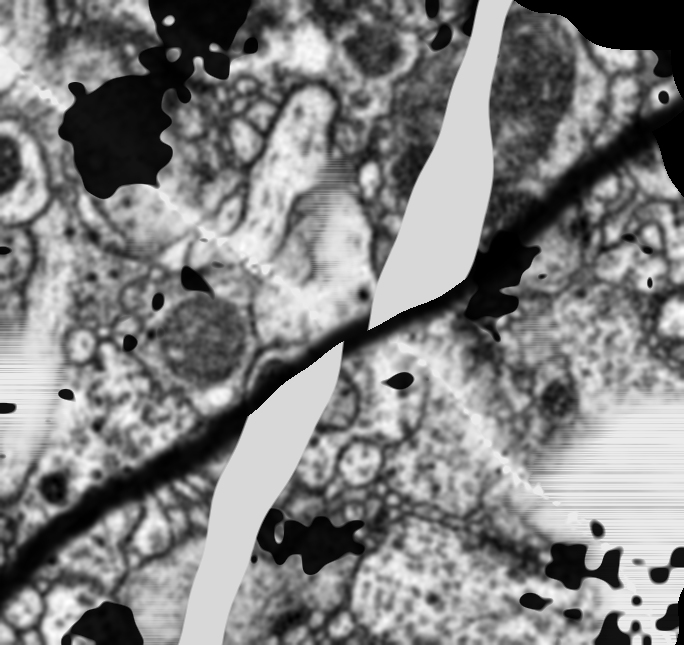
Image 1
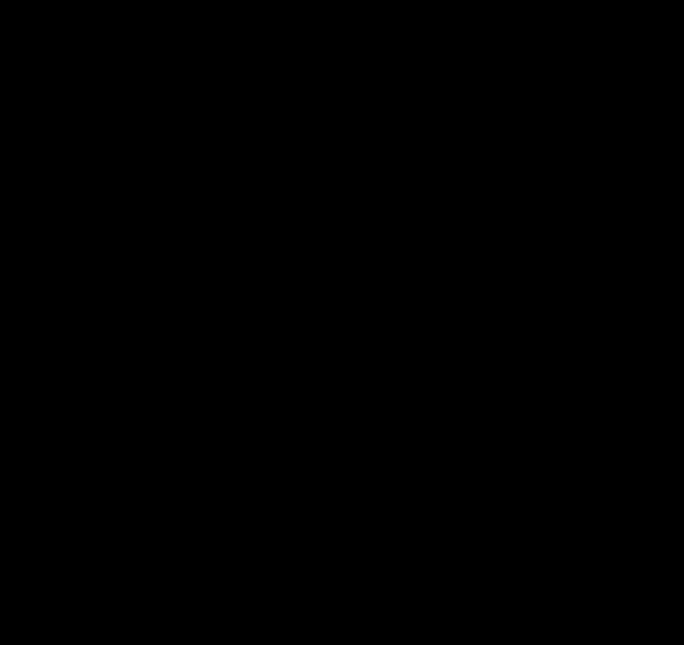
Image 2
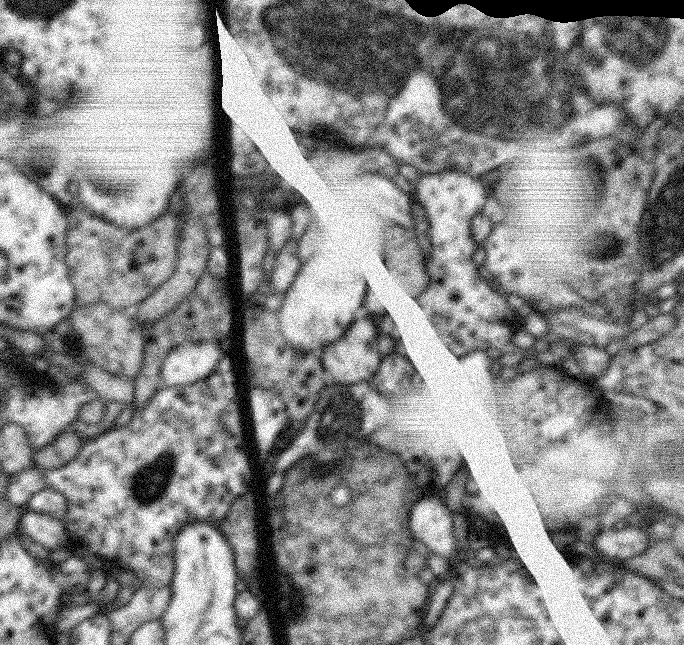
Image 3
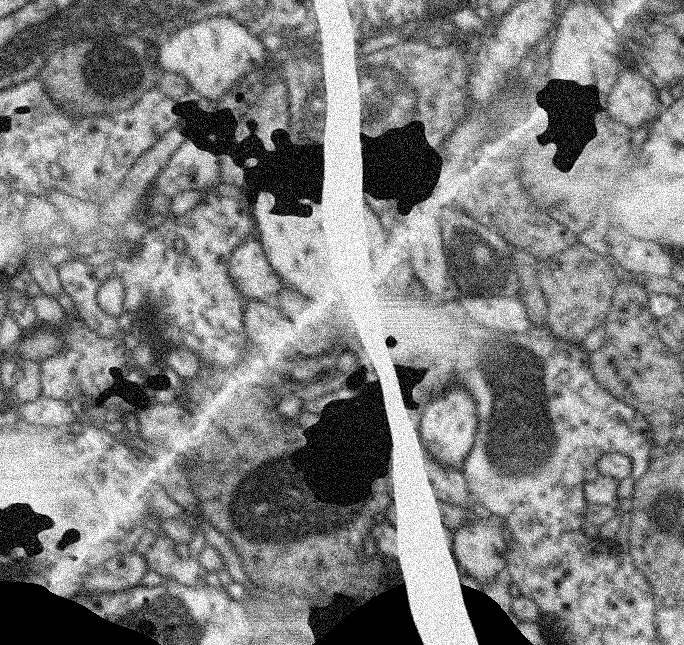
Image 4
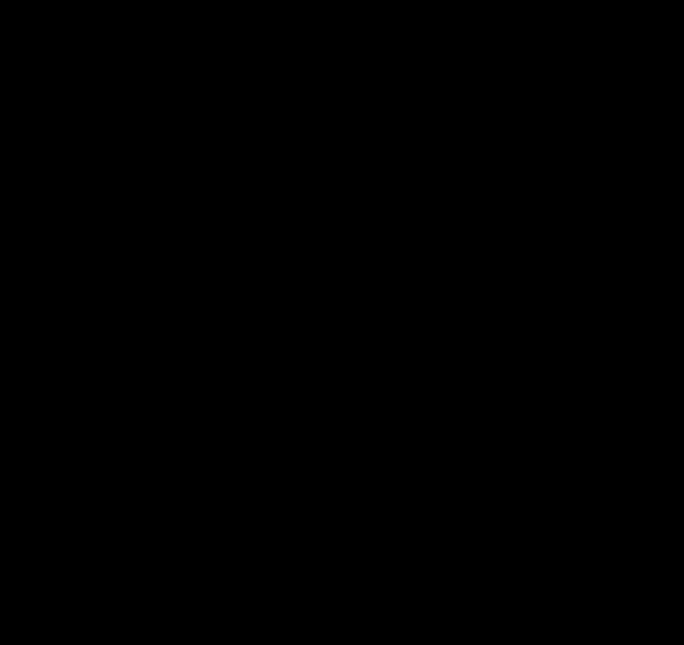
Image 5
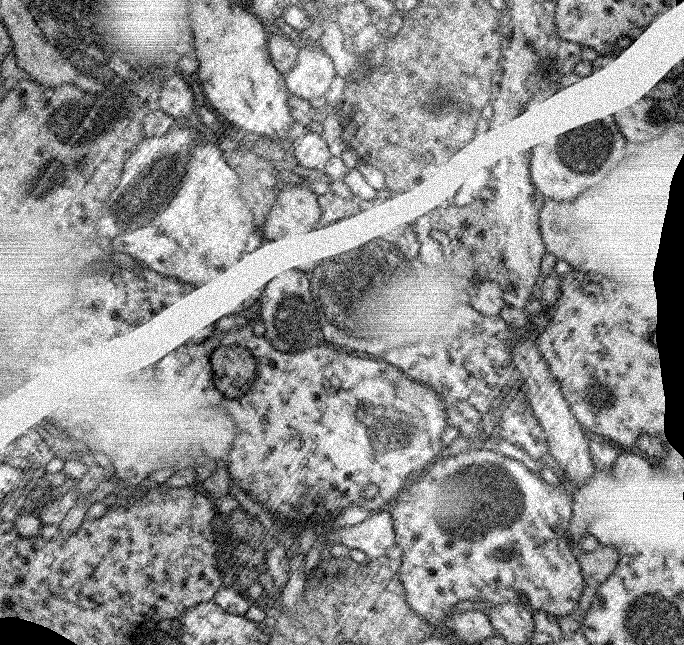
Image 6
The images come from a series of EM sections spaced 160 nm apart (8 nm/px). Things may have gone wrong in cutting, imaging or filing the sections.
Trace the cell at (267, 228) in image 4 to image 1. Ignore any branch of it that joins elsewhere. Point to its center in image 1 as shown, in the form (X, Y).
(296, 155)

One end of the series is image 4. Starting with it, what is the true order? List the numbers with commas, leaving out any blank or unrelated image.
4, 3, 1, 6

